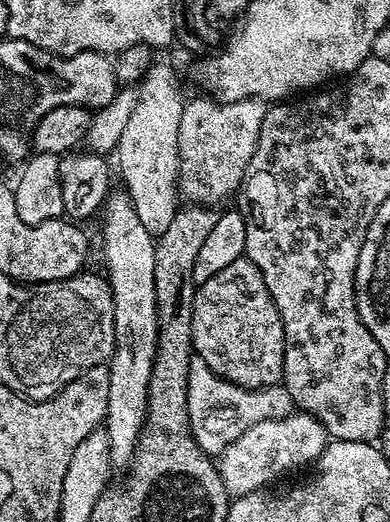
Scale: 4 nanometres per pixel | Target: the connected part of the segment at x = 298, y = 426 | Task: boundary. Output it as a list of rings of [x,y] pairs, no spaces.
[[[293,411],[287,417],[270,419],[250,427],[218,458],[218,468],[222,483],[229,498],[244,497],[248,493],[258,493],[272,487],[279,477],[292,473],[295,469],[311,466],[329,443],[329,435],[310,414]]]

